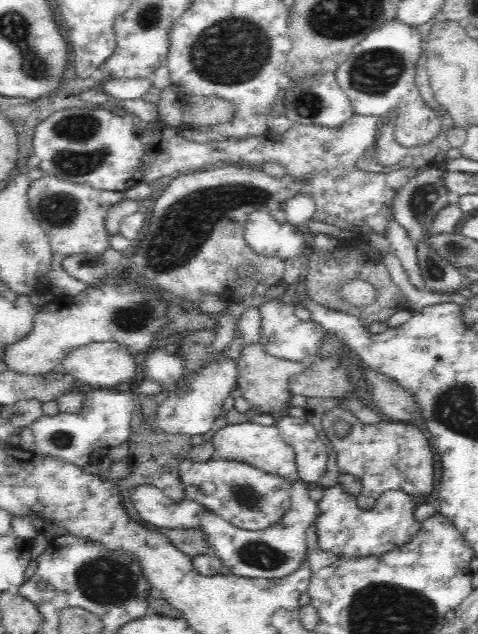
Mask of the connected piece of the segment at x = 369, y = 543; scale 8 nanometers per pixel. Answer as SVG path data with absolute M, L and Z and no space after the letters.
M338 484L324 488L320 501L317 501L318 515L313 523L317 529L318 548L339 558L368 558L381 557L391 550L409 545L418 536L422 527L422 522L414 517L417 508L414 498L403 491L390 490L378 496L372 509L363 510L357 504L356 497L345 492Z

